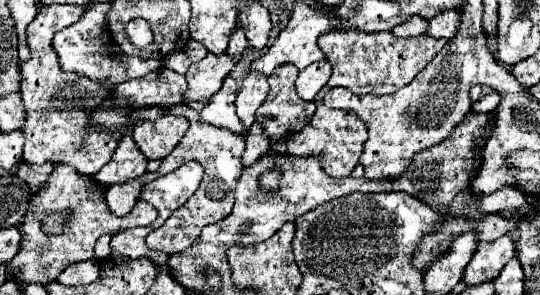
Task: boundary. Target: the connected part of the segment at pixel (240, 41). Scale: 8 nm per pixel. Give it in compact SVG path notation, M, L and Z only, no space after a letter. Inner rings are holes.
M237 28L237 30L233 32L233 38L229 40L227 52L229 52L229 56L231 56L235 62L241 62L243 52L245 52L247 46L249 46L249 44L247 44L247 38L245 38L245 34L243 34L243 28Z

